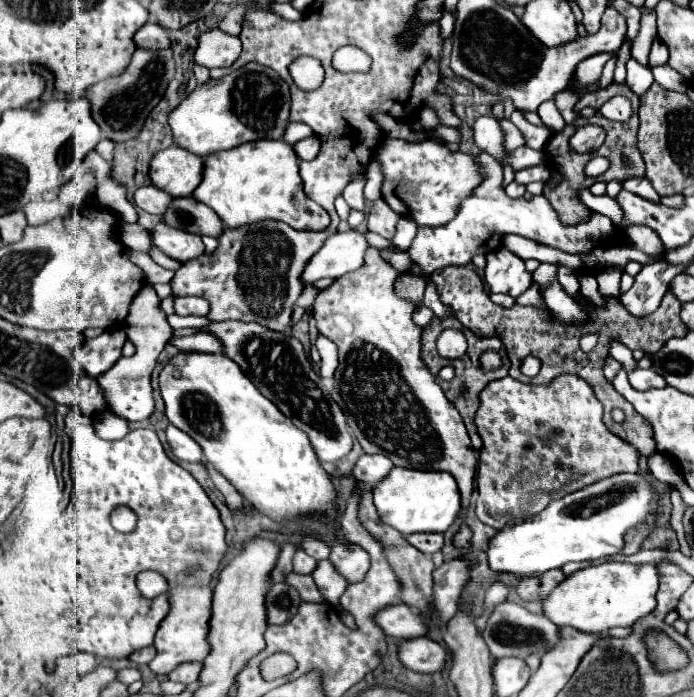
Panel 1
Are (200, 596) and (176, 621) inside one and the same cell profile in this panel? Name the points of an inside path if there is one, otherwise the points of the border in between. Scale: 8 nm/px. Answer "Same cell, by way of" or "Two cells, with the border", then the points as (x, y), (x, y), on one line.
Same cell, by way of (191, 613)

